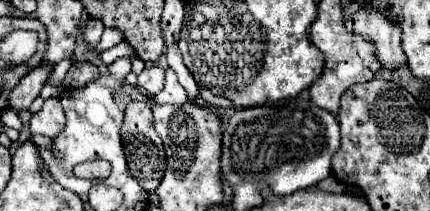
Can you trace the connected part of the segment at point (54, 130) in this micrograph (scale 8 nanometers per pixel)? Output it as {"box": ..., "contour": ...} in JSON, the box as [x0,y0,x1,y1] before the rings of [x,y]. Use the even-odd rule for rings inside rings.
{"box":[30,97,66,139],"contour":[[[52,97],[52,99],[46,99],[42,111],[32,115],[30,133],[38,133],[44,137],[56,139],[56,135],[60,135],[60,131],[64,129],[64,123],[66,123],[66,117],[64,117],[60,99]]]}

